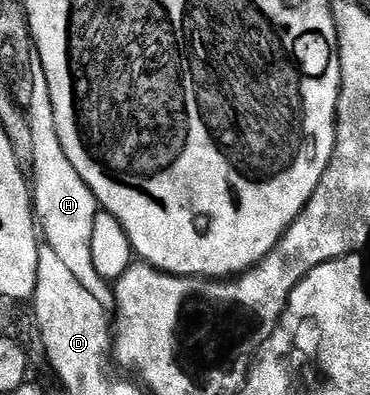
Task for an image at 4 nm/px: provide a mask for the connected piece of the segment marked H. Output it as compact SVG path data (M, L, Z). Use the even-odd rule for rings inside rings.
M34 58L31 62L34 94L27 108L29 125L31 126L31 150L33 159L33 176L31 172L31 195L36 223L44 243L55 250L55 255L67 266L67 270L82 284L103 310L112 313L117 306L117 295L110 281L95 270L95 262L91 259L91 230L95 226L95 218L99 205L95 194L79 178L79 170L67 162L67 154L63 154L63 142L59 142L59 134L55 130L55 110L51 106L51 94L47 90L47 74L43 74L43 62Z

